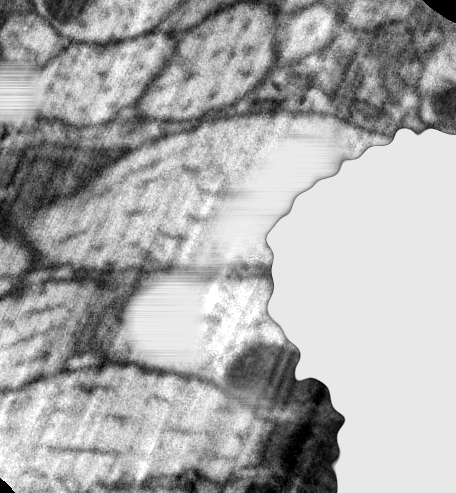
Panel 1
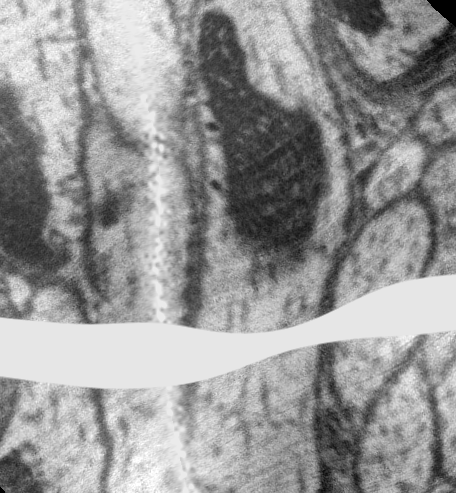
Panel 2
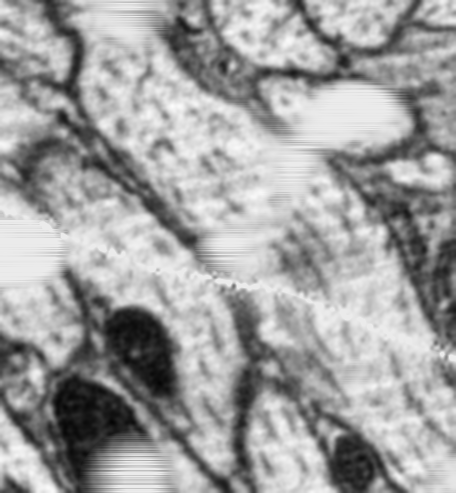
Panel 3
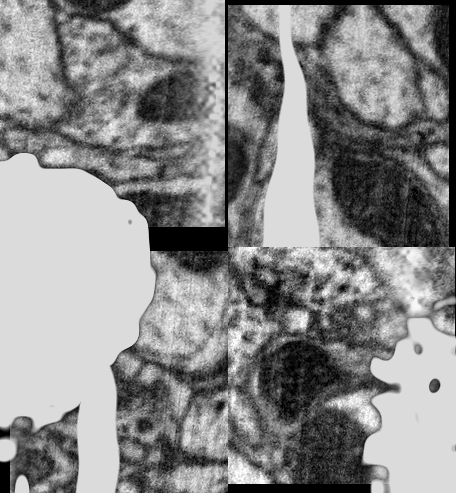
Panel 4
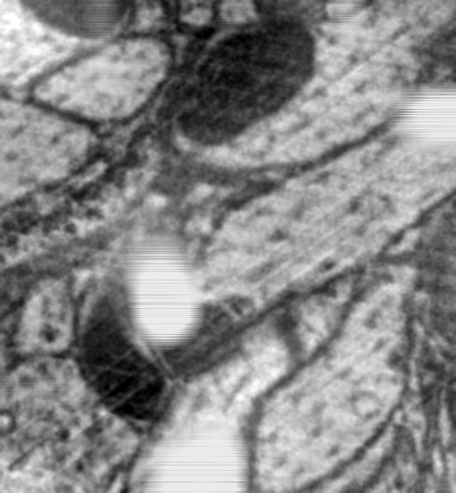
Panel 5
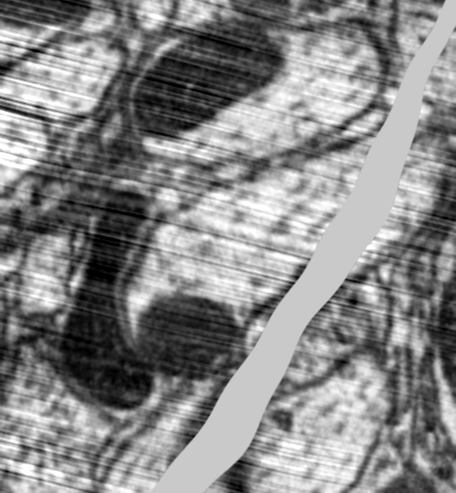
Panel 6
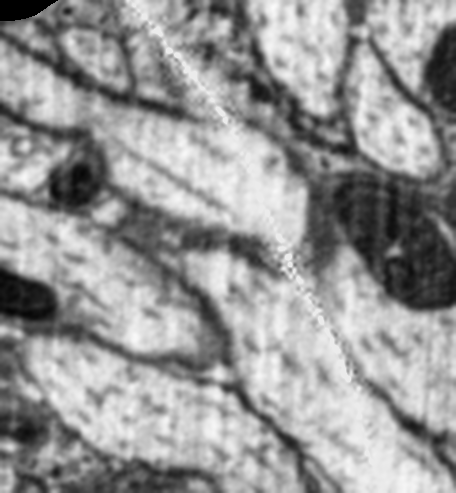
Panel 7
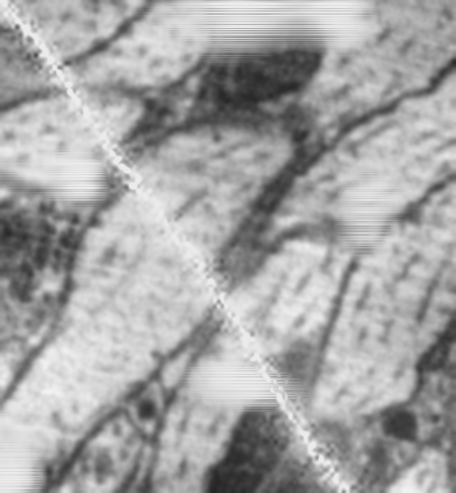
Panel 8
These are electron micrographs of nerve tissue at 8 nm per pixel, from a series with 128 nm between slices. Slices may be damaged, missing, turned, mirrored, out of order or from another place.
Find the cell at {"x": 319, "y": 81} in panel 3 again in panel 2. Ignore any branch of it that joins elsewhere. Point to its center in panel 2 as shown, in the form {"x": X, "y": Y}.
{"x": 376, "y": 276}

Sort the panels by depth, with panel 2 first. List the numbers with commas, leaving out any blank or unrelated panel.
2, 3, 1, 8, 7, 5, 6, 4

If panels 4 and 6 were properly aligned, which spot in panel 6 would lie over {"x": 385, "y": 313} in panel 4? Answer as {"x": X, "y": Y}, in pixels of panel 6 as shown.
{"x": 33, "y": 274}

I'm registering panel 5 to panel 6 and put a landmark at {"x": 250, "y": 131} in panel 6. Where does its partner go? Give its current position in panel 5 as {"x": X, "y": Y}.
{"x": 274, "y": 145}

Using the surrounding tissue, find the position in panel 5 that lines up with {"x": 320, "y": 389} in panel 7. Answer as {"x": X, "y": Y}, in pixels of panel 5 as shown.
{"x": 376, "y": 180}

